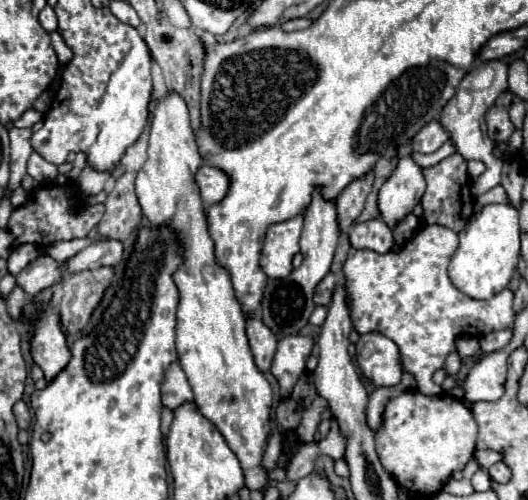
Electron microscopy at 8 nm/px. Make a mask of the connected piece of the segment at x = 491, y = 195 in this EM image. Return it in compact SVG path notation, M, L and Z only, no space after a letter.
M502 185L492 187L490 191L486 191L484 195L480 195L480 197L476 199L476 203L474 203L474 213L478 213L482 207L486 207L486 205L490 205L490 203L504 203L504 201L506 201L506 191L504 191L504 187L502 187Z

